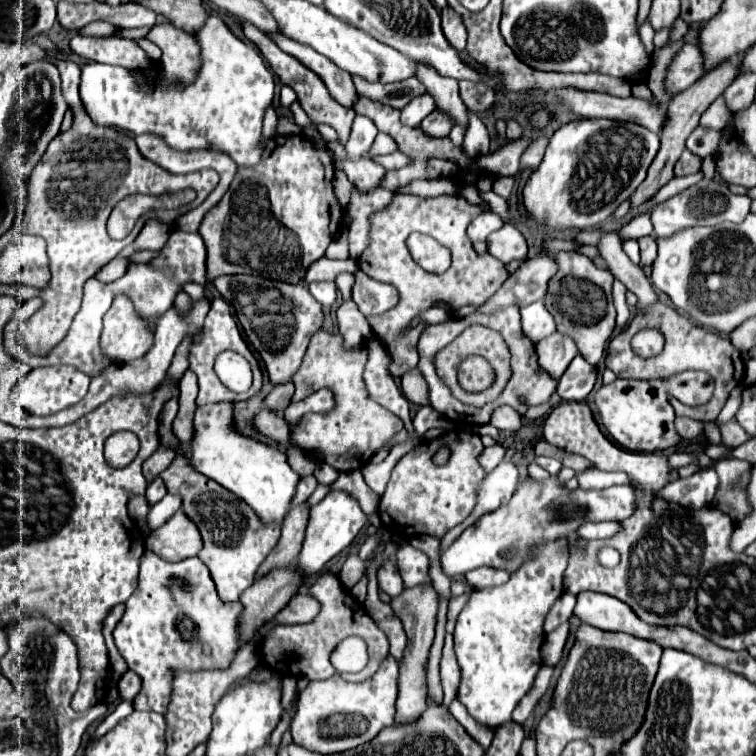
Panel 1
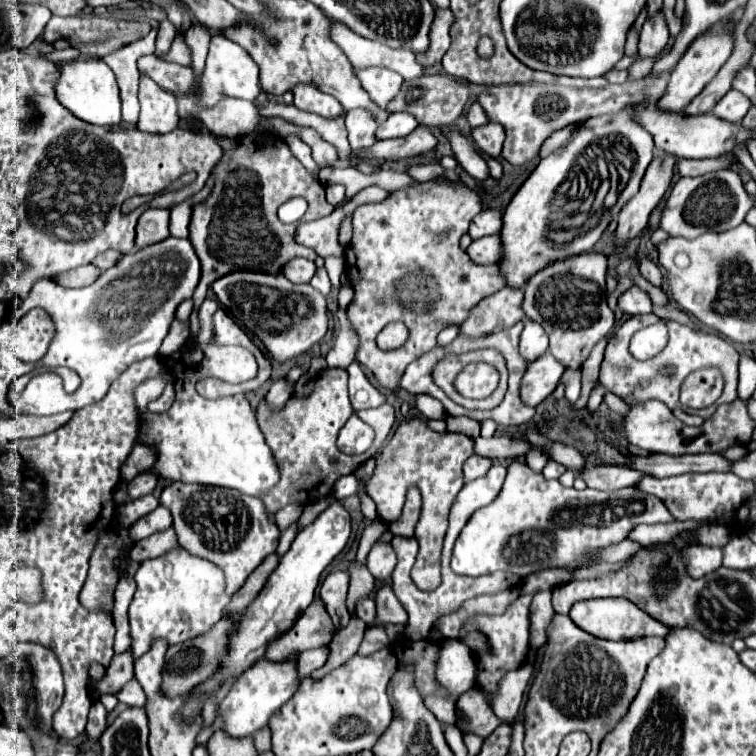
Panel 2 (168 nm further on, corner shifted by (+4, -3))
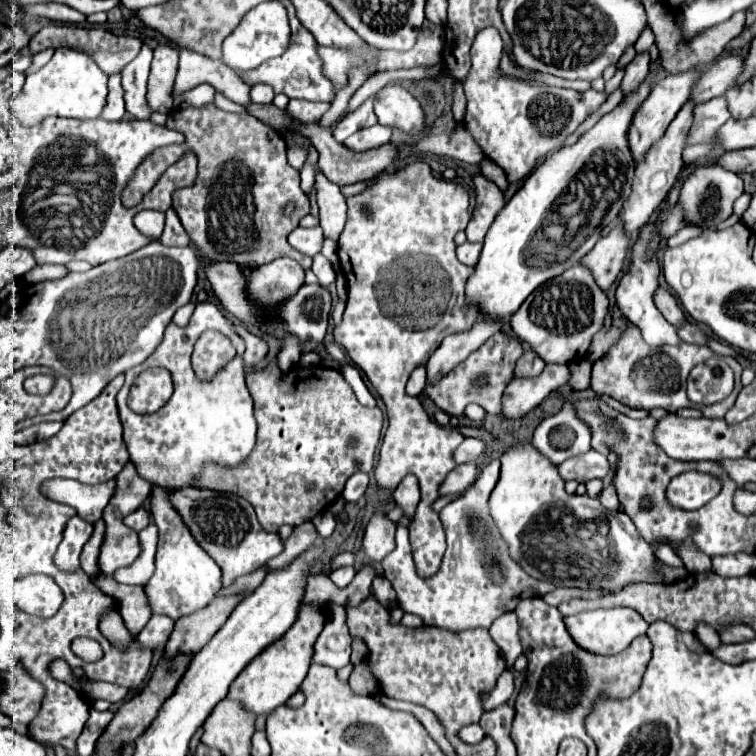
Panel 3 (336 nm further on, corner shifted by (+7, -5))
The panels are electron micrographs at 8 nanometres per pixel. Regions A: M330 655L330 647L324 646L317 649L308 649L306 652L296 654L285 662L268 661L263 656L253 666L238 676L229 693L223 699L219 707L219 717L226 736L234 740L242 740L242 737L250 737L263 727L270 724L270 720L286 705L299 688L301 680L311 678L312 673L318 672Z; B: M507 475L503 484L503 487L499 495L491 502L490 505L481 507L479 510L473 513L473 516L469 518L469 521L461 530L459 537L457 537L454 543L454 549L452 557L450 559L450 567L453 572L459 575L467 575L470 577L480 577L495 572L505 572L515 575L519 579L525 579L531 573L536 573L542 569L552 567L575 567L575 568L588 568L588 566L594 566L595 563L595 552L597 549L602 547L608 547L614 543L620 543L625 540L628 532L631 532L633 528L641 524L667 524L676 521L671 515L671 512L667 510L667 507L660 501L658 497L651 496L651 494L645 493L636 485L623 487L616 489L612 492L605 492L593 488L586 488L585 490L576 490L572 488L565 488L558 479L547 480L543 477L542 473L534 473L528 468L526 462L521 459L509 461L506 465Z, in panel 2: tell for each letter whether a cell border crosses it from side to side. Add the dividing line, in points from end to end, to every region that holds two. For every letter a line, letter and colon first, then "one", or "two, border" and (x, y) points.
A: two, border (298, 654), (295, 658), (295, 673), (300, 680)
B: one

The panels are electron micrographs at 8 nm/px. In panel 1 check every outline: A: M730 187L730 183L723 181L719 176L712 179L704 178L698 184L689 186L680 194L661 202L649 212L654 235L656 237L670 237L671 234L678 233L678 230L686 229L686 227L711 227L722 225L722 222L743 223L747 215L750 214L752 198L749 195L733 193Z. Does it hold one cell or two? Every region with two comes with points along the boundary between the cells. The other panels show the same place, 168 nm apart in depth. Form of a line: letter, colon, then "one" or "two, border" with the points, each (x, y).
A: one

